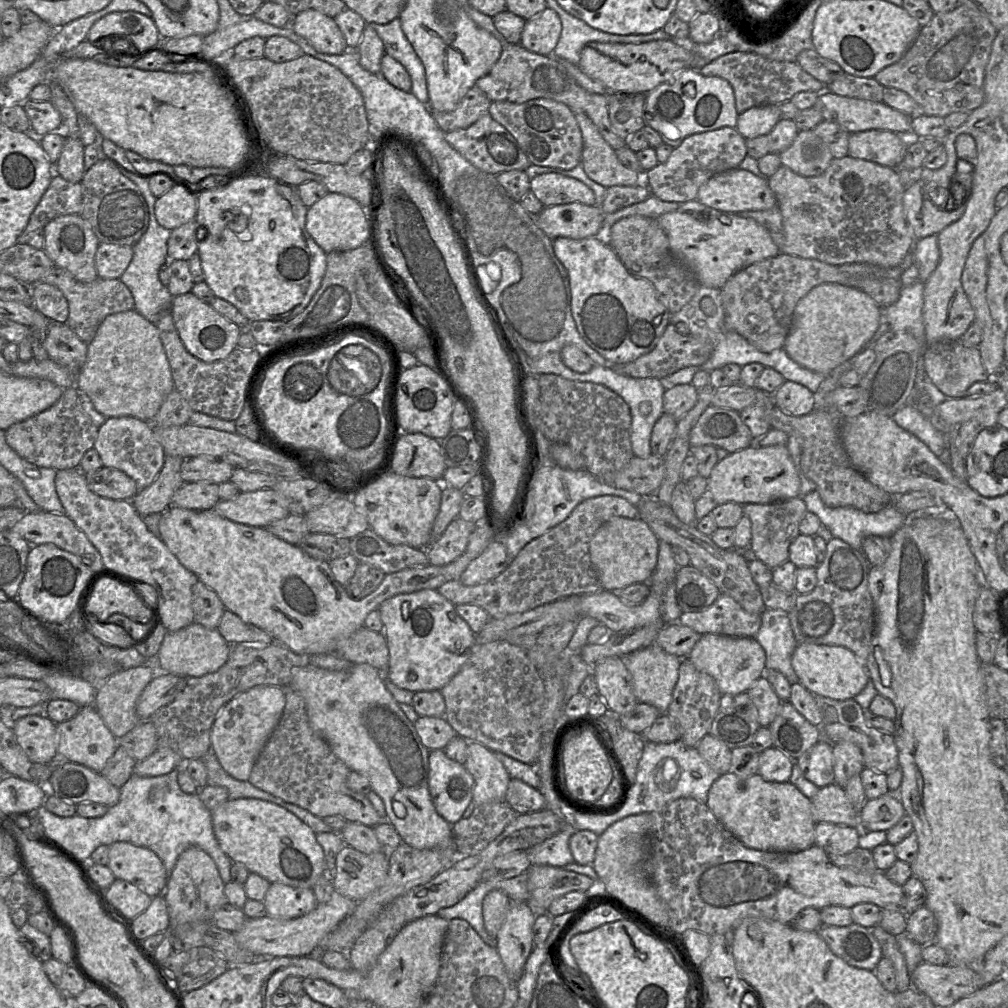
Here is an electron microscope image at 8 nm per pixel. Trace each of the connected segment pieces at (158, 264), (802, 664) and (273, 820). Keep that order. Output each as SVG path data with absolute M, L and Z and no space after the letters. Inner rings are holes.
M118 167L120 172L130 179L143 195L149 212L148 227L141 238L132 246L132 259L123 272L119 280L127 286L134 298L134 310L141 314L155 326L162 315L171 312L173 296L169 293L167 286L164 286L158 277L159 269L168 264L167 241L172 230L160 226L156 220L154 206L156 197L152 194L148 186L148 179L138 173L132 173L123 167Z
M800 643L793 652L792 666L799 683L809 692L835 700L853 699L869 681L866 667L843 646Z
M254 798L228 799L211 811L211 821L215 838L230 860L243 864L249 872L262 876L270 883L312 888L325 872L325 857L316 841L316 834L296 816L276 804Z

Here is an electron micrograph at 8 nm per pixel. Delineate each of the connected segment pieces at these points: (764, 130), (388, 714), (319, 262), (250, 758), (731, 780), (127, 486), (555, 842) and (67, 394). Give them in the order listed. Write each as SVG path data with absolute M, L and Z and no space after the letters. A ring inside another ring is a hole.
M779 105L753 107L738 115L735 128L748 140L768 135L780 120Z
M311 664L299 667L293 671L289 687L298 692L304 699L306 712L309 724L312 730L324 739L330 746L332 752L351 770L356 771L365 776L370 783L371 790L375 792L383 801L386 811L386 820L395 828L403 843L415 849L438 849L438 850L452 850L453 838L451 833L451 826L442 816L440 816L433 804L429 788L428 788L428 772L429 772L429 752L421 742L414 724L407 718L404 712L399 708L398 703L393 698L391 693L387 690L385 678L382 671L376 669L369 664L353 664L351 668L344 671L330 671L319 668Z
M247 172L214 186L197 195L196 238L198 241L197 254L199 255L201 268L204 274L204 282L208 285L215 297L231 303L250 322L257 321L285 321L288 322L300 314L309 304L313 295L319 289L326 271L327 254L314 242L306 230L306 213L308 208L301 201L297 187L282 183L266 174ZM215 224L224 224L228 227L225 235L221 235L221 229Z
M256 686L228 701L216 716L210 733L211 750L224 771L239 781L248 781L251 770L278 725L285 707L284 688Z
M732 772L721 775L710 787L706 802L717 820L745 846L776 852L799 852L815 844L816 821L812 814L811 799L791 782L771 782L756 773L740 778Z
M103 466L84 474L88 488L103 498L131 500L137 493L135 481L116 468Z
M563 820L562 829L543 842L526 850L531 865L563 867L574 862L569 839L576 830Z
M76 387L64 388L60 398L54 405L8 427L4 430L7 444L20 457L36 466L53 468L55 470L79 468L79 462L84 453L93 448L99 427L94 425L91 418L81 408L78 401L78 392Z

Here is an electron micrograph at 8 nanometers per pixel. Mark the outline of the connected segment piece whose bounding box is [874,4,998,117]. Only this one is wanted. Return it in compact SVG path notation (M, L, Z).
M964 4L949 12L934 13L903 57L874 78L883 87L907 93L921 107L923 115L970 113L984 102L986 67L997 32L987 16Z

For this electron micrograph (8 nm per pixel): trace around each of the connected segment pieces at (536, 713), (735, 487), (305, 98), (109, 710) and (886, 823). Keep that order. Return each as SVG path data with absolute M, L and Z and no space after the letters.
M505 640L475 644L471 656L440 692L446 707L444 718L458 736L526 764L536 762L545 686L541 671L522 647Z
M786 445L749 447L730 453L718 461L707 479L707 494L717 505L728 502L766 504L800 496L801 483Z
M229 54L225 58L219 59L219 62L223 73L235 90L241 107L249 119L251 131L260 147L260 151L289 155L305 161L318 161L344 165L355 152L363 148L372 147L373 143L370 143L369 123L361 92L346 75L330 63L316 59L307 54L304 54L295 60L283 63L275 63L265 57L242 59Z
M149 665L120 670L106 681L97 685L94 707L106 727L117 738L130 732L141 720L136 712L139 696L155 676L155 670Z
M897 794L867 799L860 812L863 831L888 831L906 814Z

